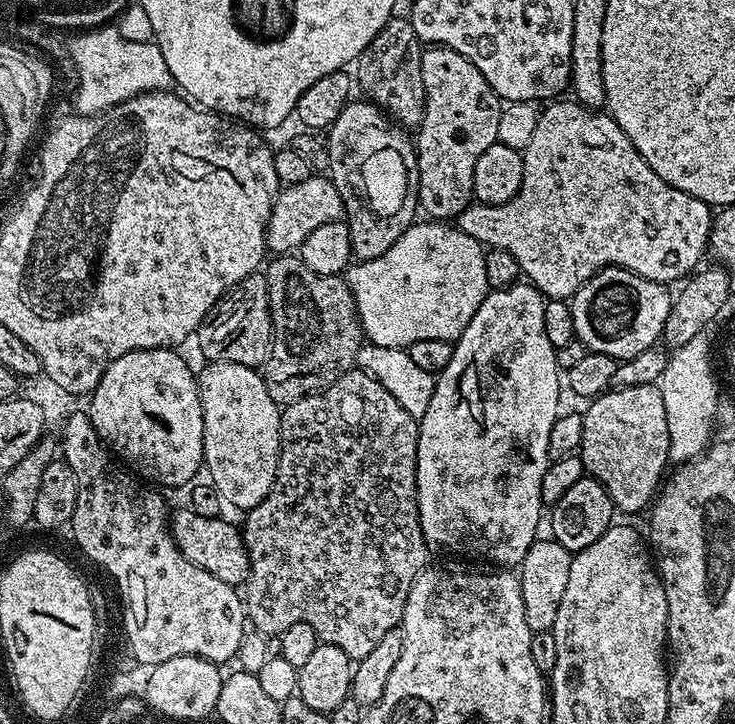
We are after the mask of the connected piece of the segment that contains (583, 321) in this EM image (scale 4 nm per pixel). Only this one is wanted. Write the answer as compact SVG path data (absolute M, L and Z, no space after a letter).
M604 268L589 278L588 283L581 286L575 296L571 297L576 339L584 343L589 353L601 352L619 362L642 354L661 339L674 299L673 293L668 293L668 290L658 281L647 280L625 268Z

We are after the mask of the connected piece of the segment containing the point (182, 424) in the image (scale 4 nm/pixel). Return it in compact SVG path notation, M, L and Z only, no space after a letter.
M151 348L122 354L122 358L113 362L102 374L98 386L90 394L92 405L86 408L98 434L117 457L125 456L141 477L149 476L168 488L176 488L179 484L191 485L197 479L196 471L201 471L204 463L200 386L194 368L192 372L191 366L178 353L170 348Z

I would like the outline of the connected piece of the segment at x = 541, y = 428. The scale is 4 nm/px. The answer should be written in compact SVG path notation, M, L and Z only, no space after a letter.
M517 282L503 290L489 291L484 297L482 306L470 318L466 330L460 339L455 341L452 357L448 365L435 377L436 389L430 398L430 406L426 406L426 414L419 417L420 433L418 434L418 450L416 451L416 497L420 511L420 525L424 541L429 549L441 548L444 552L464 552L473 544L478 551L484 552L489 565L499 566L504 570L512 570L526 558L526 550L537 540L540 528L540 511L542 505L542 474L546 474L549 466L548 447L550 446L550 426L554 426L560 408L560 382L562 386L562 370L556 365L556 347L546 338L546 314L544 313L544 297L538 289L527 282Z

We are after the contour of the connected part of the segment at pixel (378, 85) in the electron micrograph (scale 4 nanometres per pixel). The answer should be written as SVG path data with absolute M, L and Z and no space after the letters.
M393 18L378 30L370 46L366 46L364 53L354 62L359 91L361 88L369 101L405 130L419 129L424 117L421 51L422 41L414 34L411 19Z

